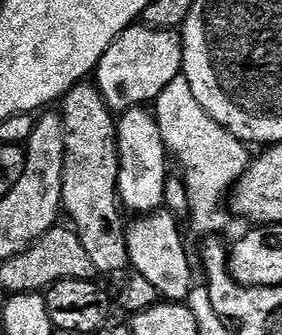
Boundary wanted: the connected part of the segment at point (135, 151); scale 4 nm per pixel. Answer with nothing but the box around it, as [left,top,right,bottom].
[117,107,168,214]

